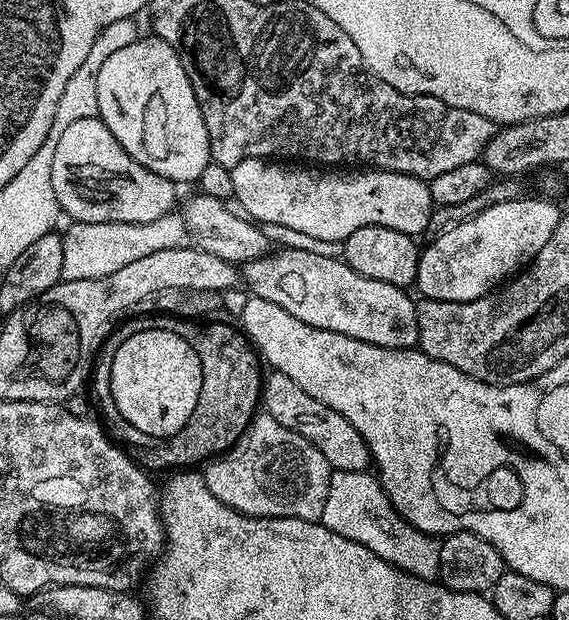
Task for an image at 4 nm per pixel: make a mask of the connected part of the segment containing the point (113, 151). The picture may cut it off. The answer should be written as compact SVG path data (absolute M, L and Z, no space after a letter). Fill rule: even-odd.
M99 117L74 121L62 129L56 138L52 180L61 212L78 223L158 221L175 208L178 191L177 184L138 165Z

